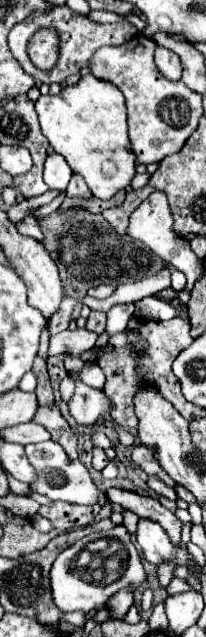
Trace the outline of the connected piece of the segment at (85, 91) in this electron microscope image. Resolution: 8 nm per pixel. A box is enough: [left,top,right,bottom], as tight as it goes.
[35,73,135,199]

